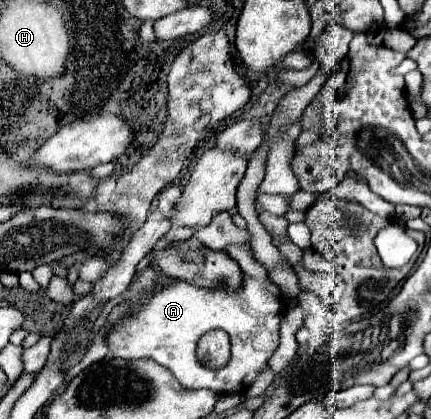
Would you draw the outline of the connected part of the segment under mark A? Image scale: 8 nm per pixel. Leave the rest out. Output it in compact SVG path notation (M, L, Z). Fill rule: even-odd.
M252 277L244 279L240 291L226 291L226 289L210 291L210 289L200 289L186 281L170 281L168 285L156 287L154 293L140 303L140 309L136 313L128 315L128 319L124 319L124 323L120 323L120 327L116 327L116 331L108 337L108 347L110 347L112 357L156 359L160 365L168 367L174 373L174 377L180 381L180 385L186 389L208 387L222 395L230 393L230 391L244 393L246 391L244 387L250 387L254 383L256 375L266 367L270 355L276 351L278 329L280 329L280 321L282 321L286 309L288 309L286 299L270 297L264 289L264 283L258 279L252 279ZM208 329L224 329L230 335L232 359L222 369L208 369L208 367L200 365L200 361L196 361L196 343Z

